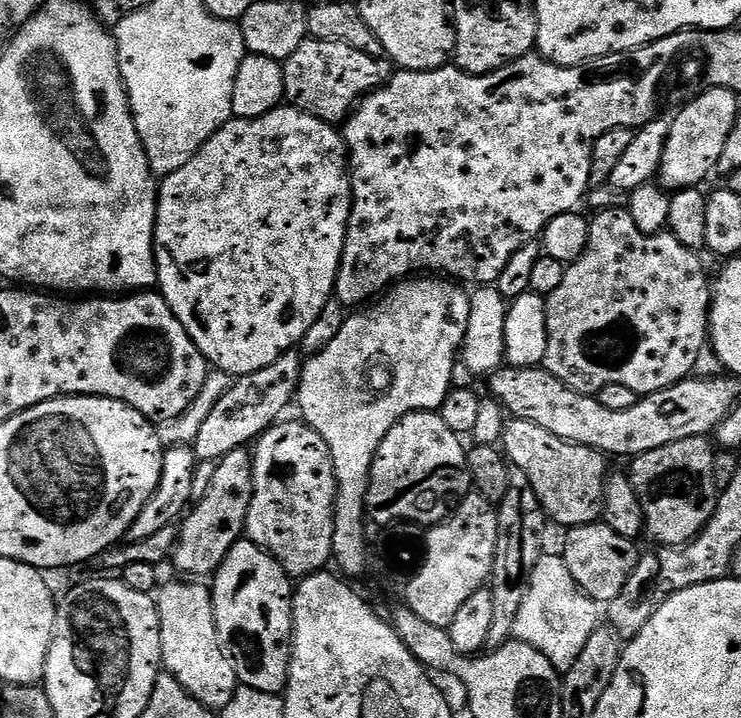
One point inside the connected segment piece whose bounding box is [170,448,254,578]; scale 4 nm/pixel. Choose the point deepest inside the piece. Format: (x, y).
(212, 529)

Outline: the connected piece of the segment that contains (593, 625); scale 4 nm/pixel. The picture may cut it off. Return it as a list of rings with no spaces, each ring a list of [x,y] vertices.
[[[563,555],[541,556],[538,566],[534,566],[534,574],[530,574],[526,598],[522,598],[522,610],[518,610],[518,618],[514,618],[513,637],[546,654],[557,672],[563,674],[578,662],[578,654],[582,654],[590,634],[594,634],[601,624],[602,606],[587,596],[578,582],[574,582],[574,574],[566,570]]]

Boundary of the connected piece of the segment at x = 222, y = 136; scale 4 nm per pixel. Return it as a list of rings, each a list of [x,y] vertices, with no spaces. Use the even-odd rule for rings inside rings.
[[[281,106],[262,114],[262,118],[242,120],[233,118],[221,126],[174,174],[163,177],[158,184],[156,198],[156,283],[164,301],[174,310],[178,322],[186,326],[194,346],[217,372],[227,372],[233,378],[249,376],[274,362],[285,352],[293,351],[300,339],[318,322],[318,314],[333,299],[336,279],[344,253],[348,233],[348,219],[352,213],[352,177],[348,163],[348,145],[333,125],[314,118],[291,106]]]

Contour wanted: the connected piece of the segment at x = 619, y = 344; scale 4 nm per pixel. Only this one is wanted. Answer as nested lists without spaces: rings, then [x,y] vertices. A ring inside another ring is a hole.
[[[623,207],[608,208],[605,212],[600,212],[595,217],[591,217],[588,225],[588,241],[586,250],[575,260],[573,264],[567,265],[564,269],[562,286],[554,290],[547,296],[546,303],[546,330],[548,331],[548,345],[546,346],[546,358],[543,367],[548,369],[554,378],[558,378],[566,386],[570,386],[575,392],[585,394],[598,394],[602,386],[630,386],[637,397],[649,396],[658,390],[666,390],[678,382],[689,379],[696,371],[698,354],[710,340],[710,309],[712,307],[713,289],[710,287],[710,276],[704,269],[704,264],[700,261],[701,253],[694,248],[682,246],[678,238],[670,231],[659,232],[658,234],[642,234],[638,226],[634,226],[634,218]]]

